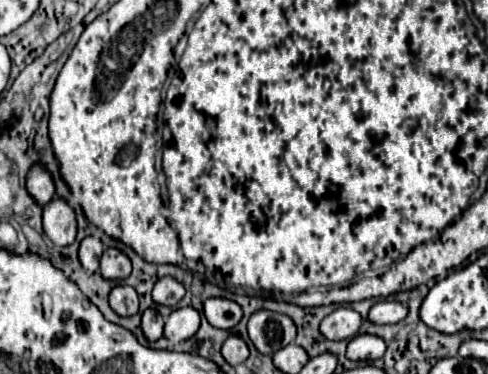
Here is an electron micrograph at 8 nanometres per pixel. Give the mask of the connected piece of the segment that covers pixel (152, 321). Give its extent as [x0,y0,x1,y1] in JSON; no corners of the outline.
[142,310,164,342]

